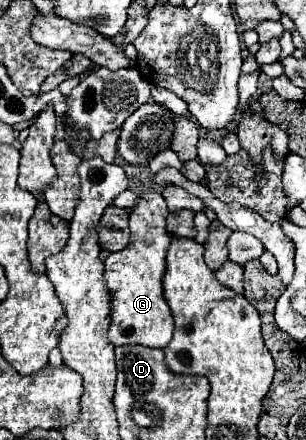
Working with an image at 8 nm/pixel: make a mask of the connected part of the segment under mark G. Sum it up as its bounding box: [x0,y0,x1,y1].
[105,190,173,348]

